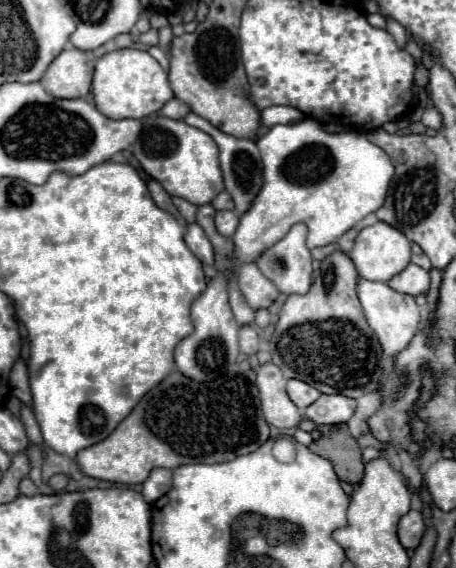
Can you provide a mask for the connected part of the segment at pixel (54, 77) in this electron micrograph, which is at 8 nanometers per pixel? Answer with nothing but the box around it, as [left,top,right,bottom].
[39,47,95,99]

